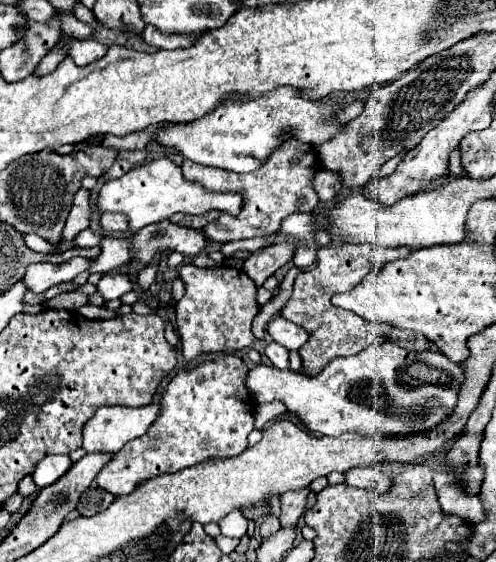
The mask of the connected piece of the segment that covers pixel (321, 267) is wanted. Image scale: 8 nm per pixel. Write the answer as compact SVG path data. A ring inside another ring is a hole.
M322 246L316 254L316 266L312 270L300 272L294 280L294 292L288 300L288 304L282 310L282 316L286 320L292 320L300 324L308 334L308 342L302 346L302 368L300 372L306 376L320 374L328 362L332 362L338 356L352 356L362 352L364 348L372 344L386 342L392 336L392 326L372 326L369 322L344 308L336 308L330 300L338 292L348 292L354 286L362 282L362 278L384 266L392 258L406 258L412 252L412 248L396 248L396 250L384 250L376 246ZM394 252L394 256L390 256Z

